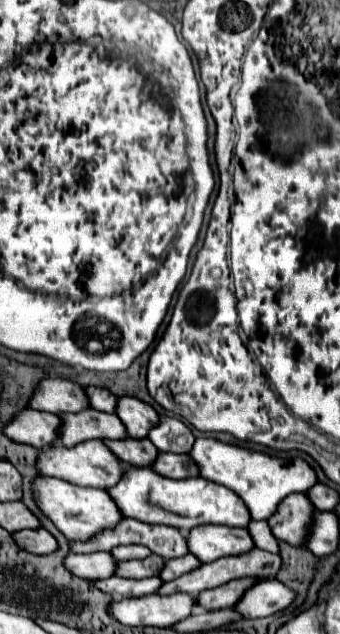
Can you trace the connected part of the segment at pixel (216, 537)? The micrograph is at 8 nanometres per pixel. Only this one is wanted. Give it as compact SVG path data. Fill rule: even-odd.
M200 525L186 537L188 549L200 563L210 563L226 555L240 555L254 547L246 529L226 525Z

